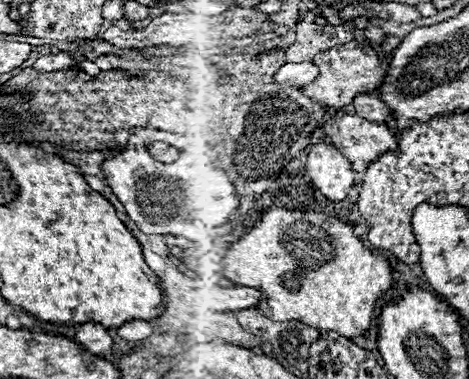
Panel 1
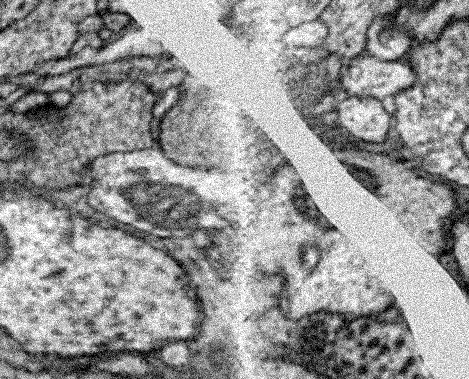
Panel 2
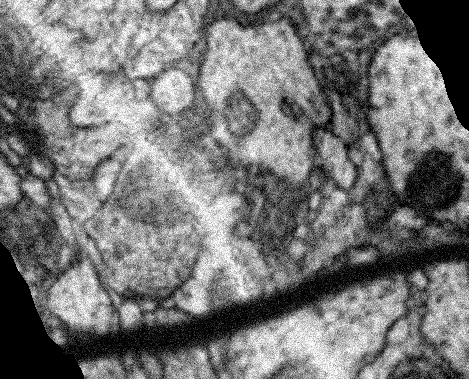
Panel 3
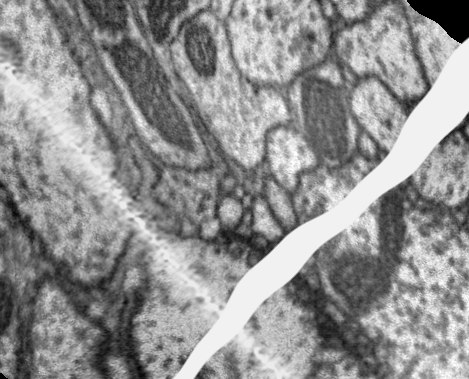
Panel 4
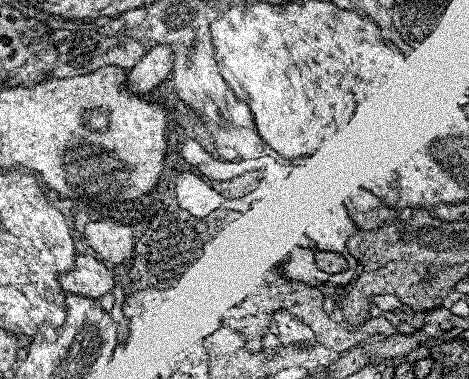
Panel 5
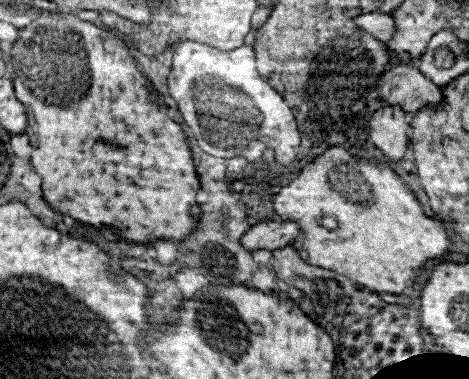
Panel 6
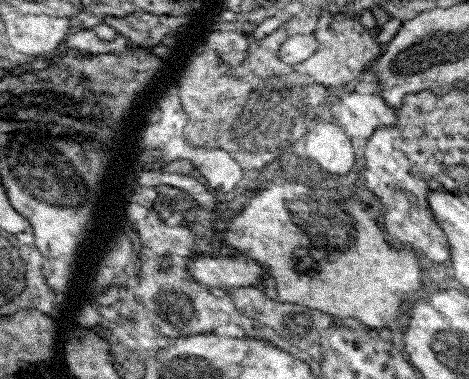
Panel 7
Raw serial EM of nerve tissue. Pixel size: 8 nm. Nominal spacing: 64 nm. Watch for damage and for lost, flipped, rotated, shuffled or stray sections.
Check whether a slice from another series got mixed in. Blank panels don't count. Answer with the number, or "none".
4

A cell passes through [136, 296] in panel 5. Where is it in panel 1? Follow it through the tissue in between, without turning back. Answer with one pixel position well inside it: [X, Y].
[353, 67]

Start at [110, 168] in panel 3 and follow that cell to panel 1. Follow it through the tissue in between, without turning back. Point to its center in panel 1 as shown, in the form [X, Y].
[294, 74]

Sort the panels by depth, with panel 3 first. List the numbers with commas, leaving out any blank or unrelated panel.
3, 6, 2, 1, 7, 5

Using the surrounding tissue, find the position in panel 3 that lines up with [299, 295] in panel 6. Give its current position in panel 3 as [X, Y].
[360, 102]

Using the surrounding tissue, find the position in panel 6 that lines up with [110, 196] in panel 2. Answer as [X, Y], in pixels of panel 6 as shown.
[186, 87]

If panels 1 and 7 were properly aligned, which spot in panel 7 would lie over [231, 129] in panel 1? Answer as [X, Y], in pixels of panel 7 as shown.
[229, 109]

